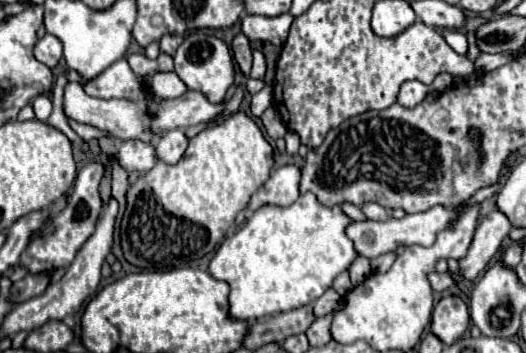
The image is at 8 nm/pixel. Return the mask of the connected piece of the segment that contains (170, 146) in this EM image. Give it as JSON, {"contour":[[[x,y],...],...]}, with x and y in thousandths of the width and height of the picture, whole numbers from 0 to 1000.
{"contour":[[[323,365],[316,382],[308,382],[308,394],[297,405],[297,445],[316,456],[316,462],[335,462],[354,416],[357,416],[357,388],[350,382],[346,365]]]}

